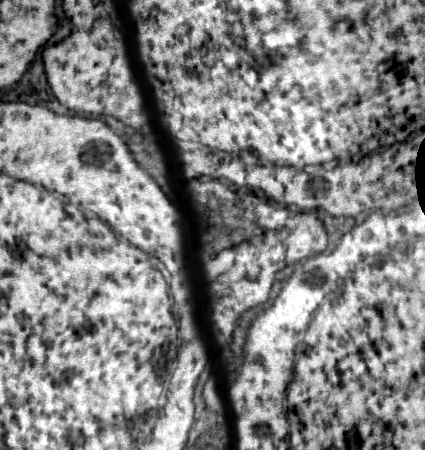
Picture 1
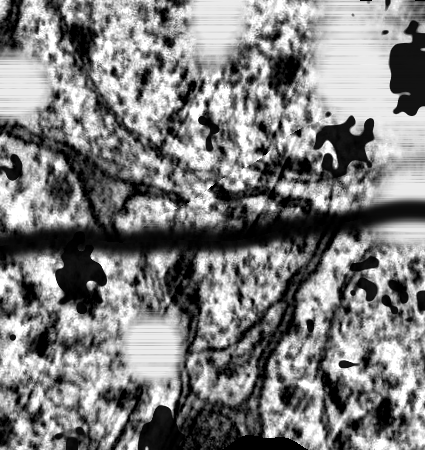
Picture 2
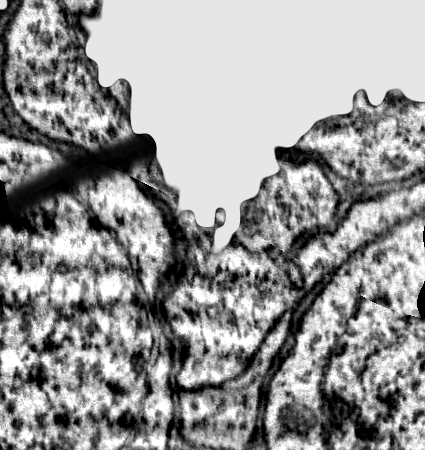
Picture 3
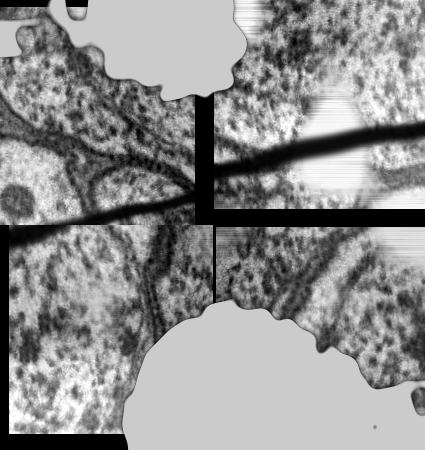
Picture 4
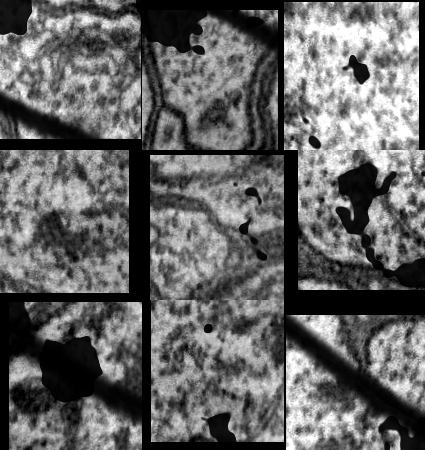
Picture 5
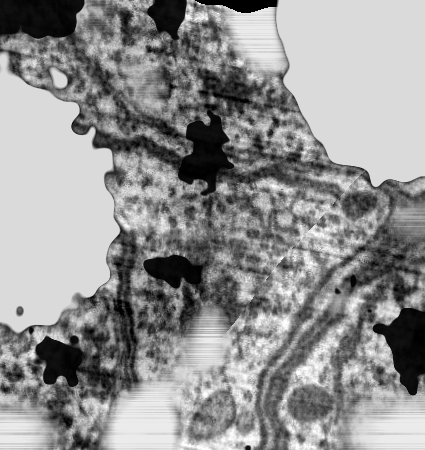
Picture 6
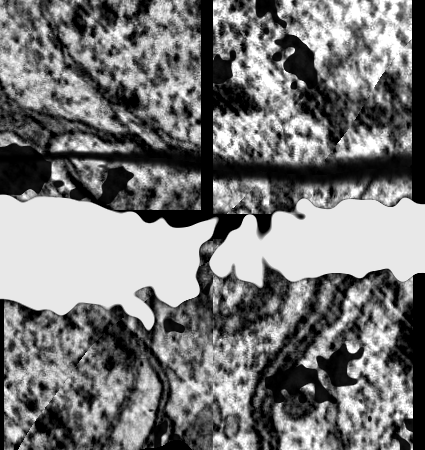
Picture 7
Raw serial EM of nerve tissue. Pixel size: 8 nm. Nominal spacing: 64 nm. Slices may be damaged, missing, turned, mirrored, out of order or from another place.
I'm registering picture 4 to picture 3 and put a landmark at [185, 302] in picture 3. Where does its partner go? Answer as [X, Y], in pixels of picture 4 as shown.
[180, 289]

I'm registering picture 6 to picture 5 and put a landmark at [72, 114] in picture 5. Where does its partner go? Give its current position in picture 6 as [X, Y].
[217, 268]

